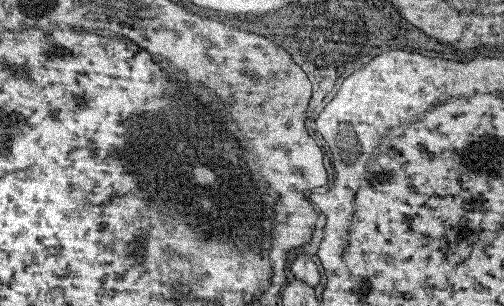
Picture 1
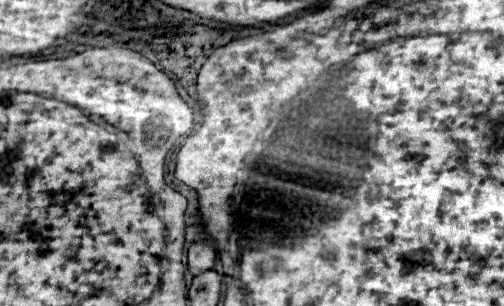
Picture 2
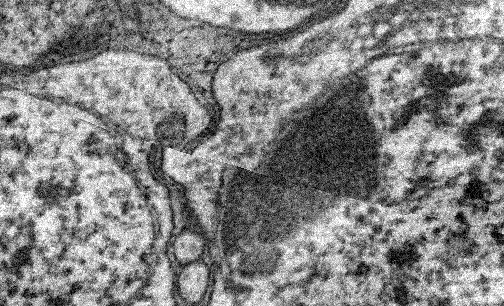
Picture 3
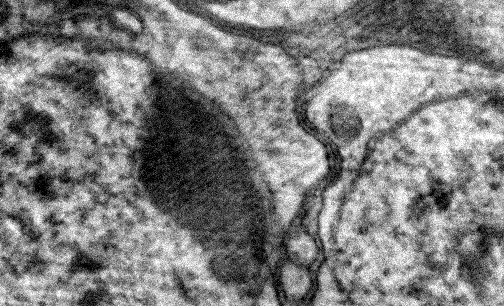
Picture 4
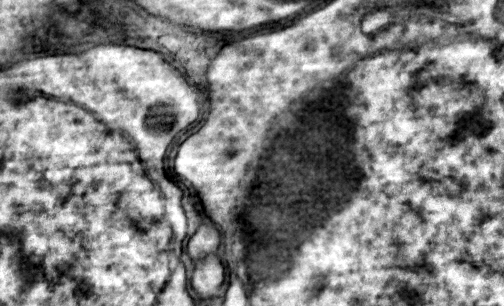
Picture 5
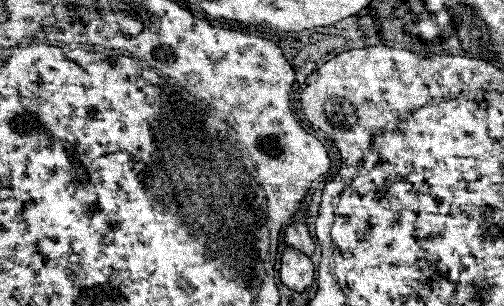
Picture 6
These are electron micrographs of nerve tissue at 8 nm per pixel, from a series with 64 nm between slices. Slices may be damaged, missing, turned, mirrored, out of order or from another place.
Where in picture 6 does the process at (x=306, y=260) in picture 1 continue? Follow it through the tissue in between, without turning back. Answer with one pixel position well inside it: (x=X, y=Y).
(x=297, y=236)

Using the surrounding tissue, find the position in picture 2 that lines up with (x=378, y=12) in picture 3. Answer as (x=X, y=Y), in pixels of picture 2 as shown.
(x=365, y=7)

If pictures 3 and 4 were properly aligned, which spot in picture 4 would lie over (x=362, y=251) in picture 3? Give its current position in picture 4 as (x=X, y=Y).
(x=128, y=256)

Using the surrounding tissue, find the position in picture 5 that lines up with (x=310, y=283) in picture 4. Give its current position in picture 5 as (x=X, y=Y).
(x=193, y=283)

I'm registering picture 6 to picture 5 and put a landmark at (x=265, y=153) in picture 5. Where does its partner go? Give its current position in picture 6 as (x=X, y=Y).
(x=238, y=153)

